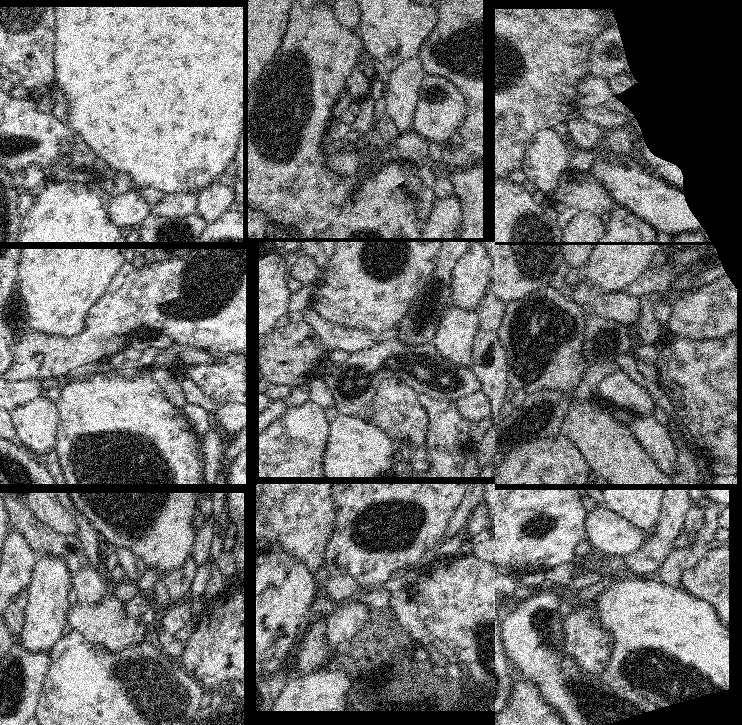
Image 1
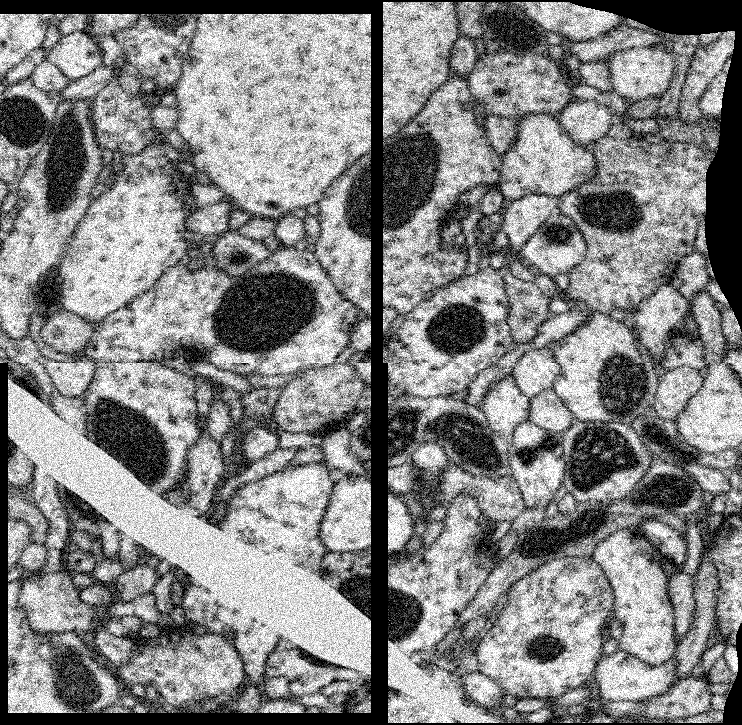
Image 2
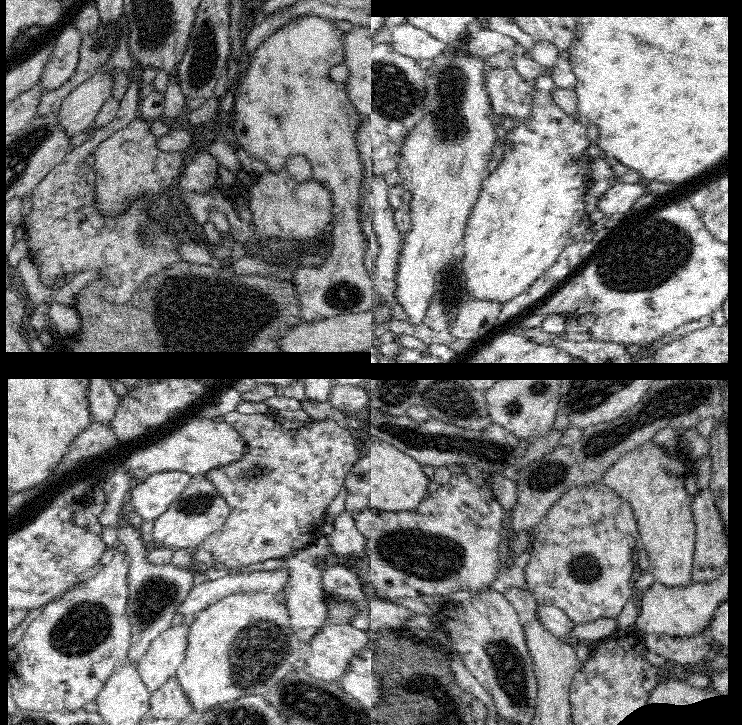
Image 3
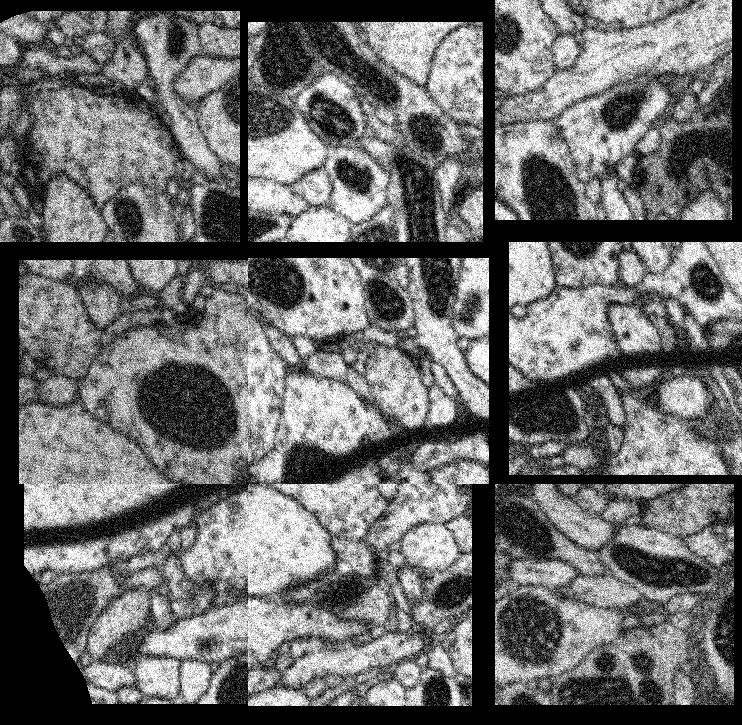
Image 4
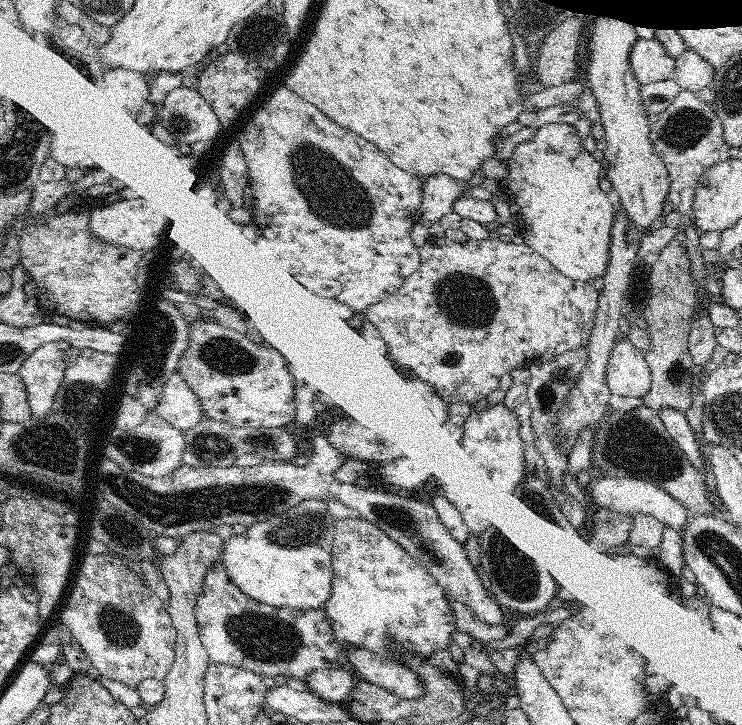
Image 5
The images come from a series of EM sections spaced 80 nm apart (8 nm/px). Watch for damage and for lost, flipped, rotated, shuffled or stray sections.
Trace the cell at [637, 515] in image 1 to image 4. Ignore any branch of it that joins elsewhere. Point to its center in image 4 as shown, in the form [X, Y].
[404, 27]

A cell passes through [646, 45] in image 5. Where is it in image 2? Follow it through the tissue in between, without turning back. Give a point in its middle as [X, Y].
[75, 55]

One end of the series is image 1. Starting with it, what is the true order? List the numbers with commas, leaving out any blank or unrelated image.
1, 2, 3, 4, 5

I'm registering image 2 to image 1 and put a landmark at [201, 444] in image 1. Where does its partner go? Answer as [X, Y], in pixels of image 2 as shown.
[206, 466]

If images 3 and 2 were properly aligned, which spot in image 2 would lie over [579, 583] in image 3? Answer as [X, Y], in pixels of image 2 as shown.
[541, 652]

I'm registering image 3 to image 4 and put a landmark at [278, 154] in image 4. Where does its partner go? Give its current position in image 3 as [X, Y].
[212, 665]

